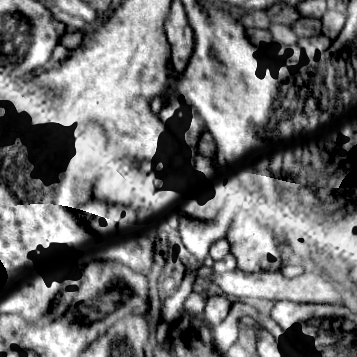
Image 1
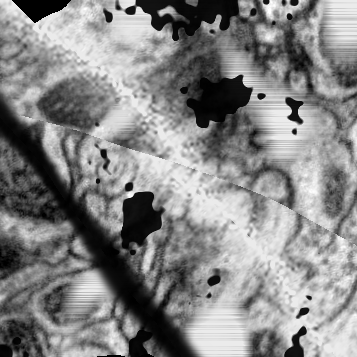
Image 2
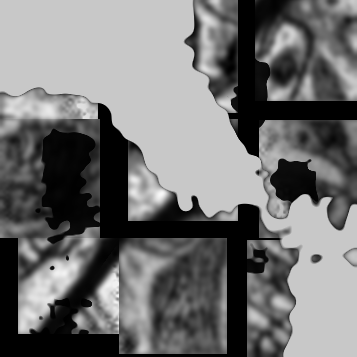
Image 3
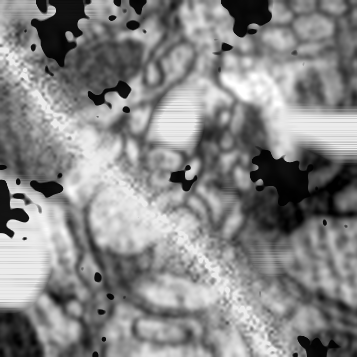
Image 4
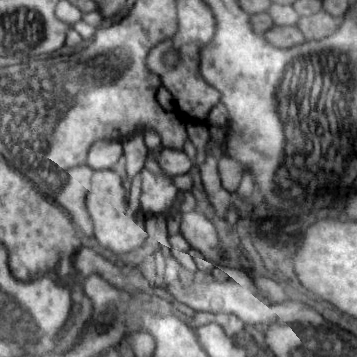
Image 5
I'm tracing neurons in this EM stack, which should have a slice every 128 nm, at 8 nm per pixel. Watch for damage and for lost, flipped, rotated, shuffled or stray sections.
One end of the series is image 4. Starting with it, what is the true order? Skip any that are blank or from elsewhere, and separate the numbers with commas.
4, 5, 1, 3, 2

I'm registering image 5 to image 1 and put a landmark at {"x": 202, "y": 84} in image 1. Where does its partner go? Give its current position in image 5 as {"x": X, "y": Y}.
{"x": 211, "y": 63}

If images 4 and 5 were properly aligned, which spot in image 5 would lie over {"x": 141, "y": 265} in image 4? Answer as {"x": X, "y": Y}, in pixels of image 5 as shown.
{"x": 143, "y": 263}

